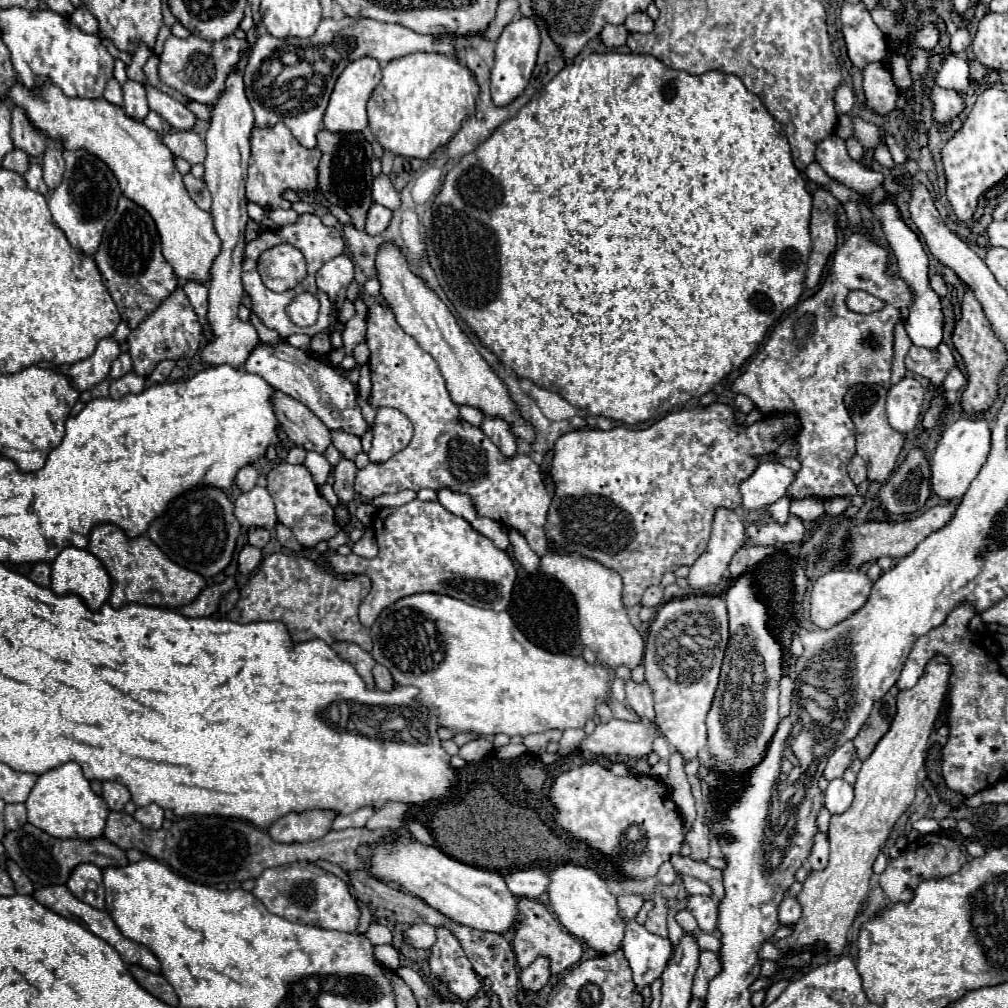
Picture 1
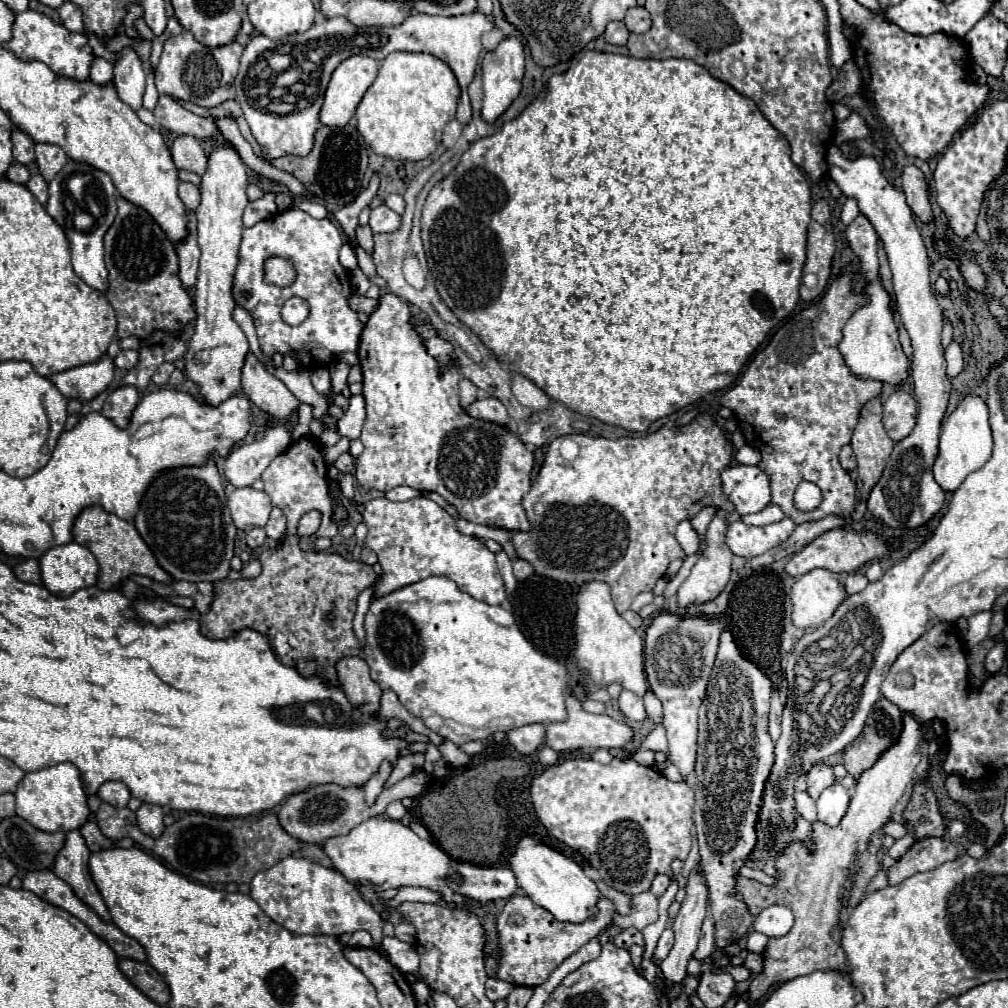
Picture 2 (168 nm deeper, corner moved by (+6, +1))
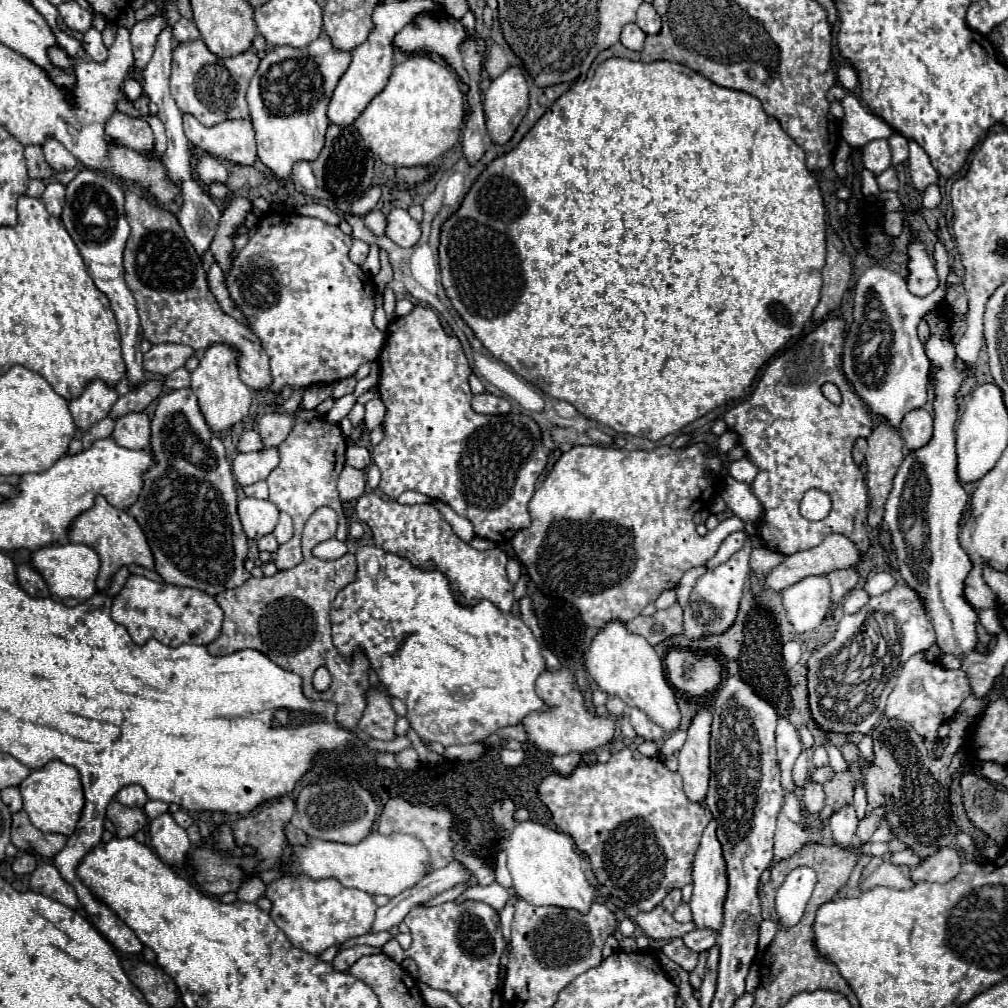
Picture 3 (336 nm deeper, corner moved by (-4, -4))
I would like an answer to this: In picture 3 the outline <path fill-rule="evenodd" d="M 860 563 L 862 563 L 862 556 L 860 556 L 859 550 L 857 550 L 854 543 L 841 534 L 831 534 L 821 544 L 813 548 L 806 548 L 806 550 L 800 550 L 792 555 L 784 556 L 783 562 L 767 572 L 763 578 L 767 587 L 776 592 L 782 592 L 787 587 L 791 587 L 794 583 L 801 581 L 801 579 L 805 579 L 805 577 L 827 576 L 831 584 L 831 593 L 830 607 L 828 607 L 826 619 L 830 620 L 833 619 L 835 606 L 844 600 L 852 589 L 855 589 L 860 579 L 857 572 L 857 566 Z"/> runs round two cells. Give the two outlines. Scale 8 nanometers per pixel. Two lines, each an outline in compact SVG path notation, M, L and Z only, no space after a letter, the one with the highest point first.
M831 534L821 544L813 548L806 548L806 550L784 556L783 562L767 572L763 578L767 587L776 592L782 592L787 587L801 581L801 579L805 579L805 577L826 576L826 573L835 571L835 569L858 566L860 563L862 563L862 556L860 556L859 550L857 550L854 543L841 534Z
M851 566L826 573L827 579L829 579L831 584L830 607L828 607L826 619L833 619L835 606L844 600L852 589L855 589L860 579L857 568L857 566Z

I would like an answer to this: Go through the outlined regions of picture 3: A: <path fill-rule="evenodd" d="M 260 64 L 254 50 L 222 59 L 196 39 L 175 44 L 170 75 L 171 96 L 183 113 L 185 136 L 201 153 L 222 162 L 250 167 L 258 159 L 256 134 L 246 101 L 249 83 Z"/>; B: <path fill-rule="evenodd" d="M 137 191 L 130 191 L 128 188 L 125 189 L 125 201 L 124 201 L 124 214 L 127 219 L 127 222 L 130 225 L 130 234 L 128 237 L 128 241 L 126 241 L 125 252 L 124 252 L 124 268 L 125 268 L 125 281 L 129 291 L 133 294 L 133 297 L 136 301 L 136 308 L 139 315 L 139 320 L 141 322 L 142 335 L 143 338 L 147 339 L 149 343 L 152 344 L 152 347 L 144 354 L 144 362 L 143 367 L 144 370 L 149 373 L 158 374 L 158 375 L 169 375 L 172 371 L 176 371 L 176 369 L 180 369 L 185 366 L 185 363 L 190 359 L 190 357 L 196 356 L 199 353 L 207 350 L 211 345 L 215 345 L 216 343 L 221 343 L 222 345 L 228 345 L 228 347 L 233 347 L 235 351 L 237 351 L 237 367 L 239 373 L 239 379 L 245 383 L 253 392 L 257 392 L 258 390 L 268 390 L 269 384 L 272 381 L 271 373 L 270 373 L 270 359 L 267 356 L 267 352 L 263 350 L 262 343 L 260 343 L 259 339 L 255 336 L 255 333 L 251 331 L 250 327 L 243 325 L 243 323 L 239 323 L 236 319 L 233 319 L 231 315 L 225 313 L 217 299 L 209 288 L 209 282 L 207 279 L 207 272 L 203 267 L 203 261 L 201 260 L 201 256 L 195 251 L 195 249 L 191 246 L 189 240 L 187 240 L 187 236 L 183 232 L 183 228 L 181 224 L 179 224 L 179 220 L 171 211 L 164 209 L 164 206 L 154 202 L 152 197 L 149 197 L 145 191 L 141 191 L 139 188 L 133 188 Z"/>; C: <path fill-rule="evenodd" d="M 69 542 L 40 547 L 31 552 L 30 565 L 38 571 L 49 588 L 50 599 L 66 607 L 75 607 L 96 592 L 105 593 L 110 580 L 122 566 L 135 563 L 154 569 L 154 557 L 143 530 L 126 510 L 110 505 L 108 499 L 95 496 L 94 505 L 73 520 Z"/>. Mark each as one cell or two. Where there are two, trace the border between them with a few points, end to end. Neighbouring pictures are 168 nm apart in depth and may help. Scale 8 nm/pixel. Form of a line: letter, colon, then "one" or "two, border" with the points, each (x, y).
A: two, border (184, 114), (192, 114), (206, 126), (212, 126), (228, 119), (249, 119)
B: two, border (152, 345), (159, 342), (178, 342), (187, 344), (198, 353)
C: two, border (69, 542), (86, 544), (98, 556), (99, 568), (95, 580), (95, 588), (98, 591)

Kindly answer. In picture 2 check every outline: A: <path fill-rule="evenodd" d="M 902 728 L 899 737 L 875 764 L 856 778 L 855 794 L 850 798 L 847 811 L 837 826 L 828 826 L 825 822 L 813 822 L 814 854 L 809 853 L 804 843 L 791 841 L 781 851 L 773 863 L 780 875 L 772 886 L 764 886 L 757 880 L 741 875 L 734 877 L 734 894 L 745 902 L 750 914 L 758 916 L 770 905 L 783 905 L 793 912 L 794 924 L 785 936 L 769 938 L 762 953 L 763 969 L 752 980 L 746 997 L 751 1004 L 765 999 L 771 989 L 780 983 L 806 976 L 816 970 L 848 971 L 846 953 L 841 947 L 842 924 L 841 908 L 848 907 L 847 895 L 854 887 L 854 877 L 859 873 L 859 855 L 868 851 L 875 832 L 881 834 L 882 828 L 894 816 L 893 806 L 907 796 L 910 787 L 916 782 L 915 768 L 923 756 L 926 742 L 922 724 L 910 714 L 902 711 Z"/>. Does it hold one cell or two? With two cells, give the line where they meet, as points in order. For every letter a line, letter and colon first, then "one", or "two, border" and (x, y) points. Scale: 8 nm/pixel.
A: one

